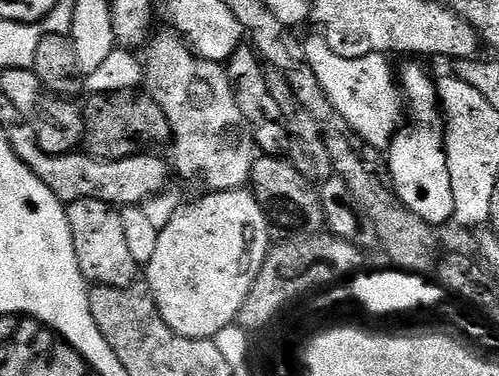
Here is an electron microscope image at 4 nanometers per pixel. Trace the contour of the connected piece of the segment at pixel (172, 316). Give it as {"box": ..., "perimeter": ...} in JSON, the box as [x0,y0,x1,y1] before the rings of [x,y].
{"box":[145,189,273,340],"perimeter":[[[250,189],[216,190],[204,195],[196,202],[184,201],[177,212],[173,212],[173,220],[162,223],[153,260],[145,264],[145,284],[161,312],[161,320],[165,320],[173,332],[186,338],[214,340],[221,328],[232,325],[238,319],[241,304],[245,304],[245,296],[249,296],[253,280],[257,272],[261,272],[261,264],[273,245],[273,230],[267,214],[261,204],[257,204]]]}

